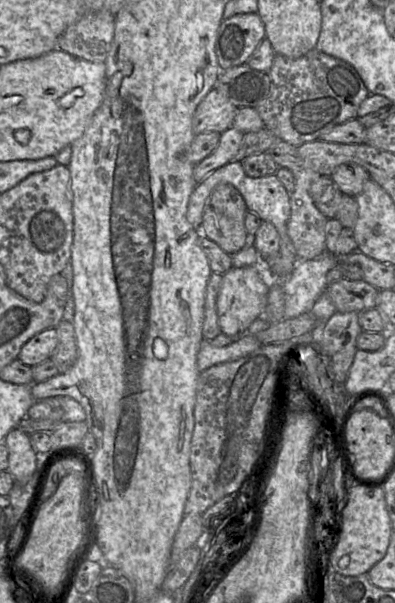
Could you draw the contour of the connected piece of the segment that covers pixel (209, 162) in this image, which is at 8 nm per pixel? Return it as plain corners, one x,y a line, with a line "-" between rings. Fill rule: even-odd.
230,127
221,133
215,150
198,164
195,164
193,169
195,181
200,183
216,169
234,161
240,149
243,136
244,133
234,127

